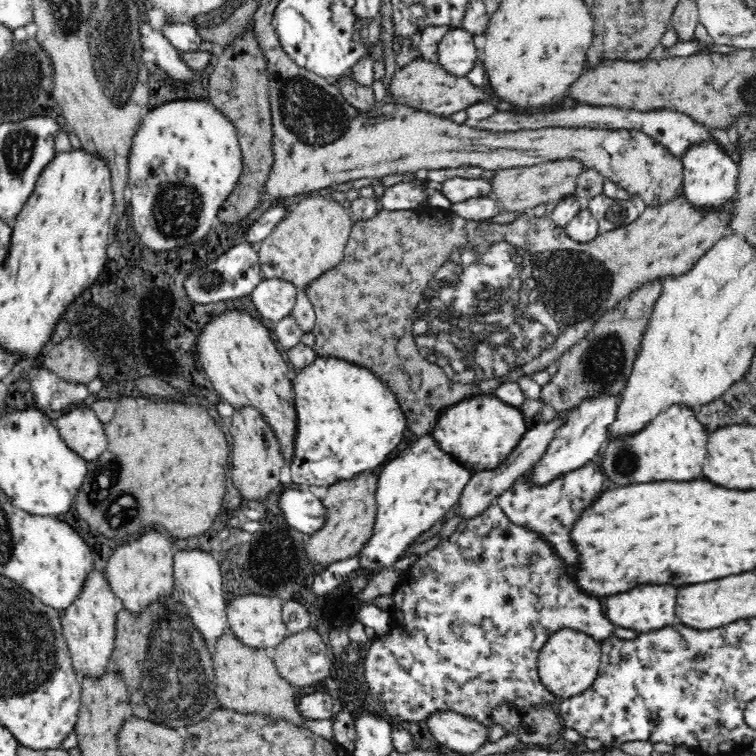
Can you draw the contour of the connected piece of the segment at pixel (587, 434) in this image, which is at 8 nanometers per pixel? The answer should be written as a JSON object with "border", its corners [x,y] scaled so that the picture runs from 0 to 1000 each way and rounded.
{"border":[[[803,522],[791,528],[775,529],[747,548],[747,560],[735,569],[735,577],[725,589],[722,598],[704,619],[692,627],[694,638],[702,643],[722,643],[722,640],[738,635],[741,630],[784,611],[786,606],[794,601],[796,587],[806,578],[806,565],[815,556],[816,545],[815,528]]]}

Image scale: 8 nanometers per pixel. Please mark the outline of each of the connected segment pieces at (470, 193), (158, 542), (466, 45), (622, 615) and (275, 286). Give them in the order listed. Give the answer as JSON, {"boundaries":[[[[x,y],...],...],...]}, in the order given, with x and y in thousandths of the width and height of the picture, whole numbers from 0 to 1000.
{"boundaries":[[[[601,234],[586,241],[582,250],[599,269],[614,267],[620,262],[649,261],[651,237]]],[[[201,698],[183,717],[185,720],[180,720],[180,712],[161,717],[148,730],[140,749],[135,749],[151,787],[161,794],[164,804],[180,811],[184,811],[198,798],[225,787],[230,774],[230,733],[225,730],[225,714]]],[[[606,34],[593,41],[578,61],[581,83],[598,99],[618,101],[631,78],[626,45]]],[[[844,772],[841,778],[832,778],[828,783],[807,787],[800,795],[802,816],[813,828],[852,836],[882,829],[896,823],[892,817],[894,778],[889,772]]],[[[348,368],[331,388],[331,394],[336,399],[337,406],[348,423],[358,423],[364,429],[368,423],[373,423],[377,418],[385,415],[385,410],[389,407],[392,399],[392,392],[394,392],[394,384],[397,381],[386,376],[381,370],[373,368]]]]}

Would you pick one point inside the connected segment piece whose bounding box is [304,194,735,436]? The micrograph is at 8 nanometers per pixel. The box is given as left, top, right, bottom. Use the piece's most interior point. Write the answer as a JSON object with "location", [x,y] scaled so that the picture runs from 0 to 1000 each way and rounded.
{"location":[656,398]}

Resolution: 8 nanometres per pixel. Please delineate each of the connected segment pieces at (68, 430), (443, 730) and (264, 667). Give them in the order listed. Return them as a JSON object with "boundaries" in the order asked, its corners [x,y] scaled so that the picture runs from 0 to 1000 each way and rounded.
{"boundaries":[[[[104,538],[70,556],[82,581],[110,608],[124,608],[142,589],[136,560],[119,538]]],[[[594,939],[570,942],[562,963],[585,989],[606,997],[624,997],[646,980],[644,966],[630,952]]],[[[304,831],[279,854],[283,884],[284,919],[296,935],[319,943],[344,943],[393,954],[393,931],[389,914],[365,884],[349,856],[333,857],[320,852]]]]}

